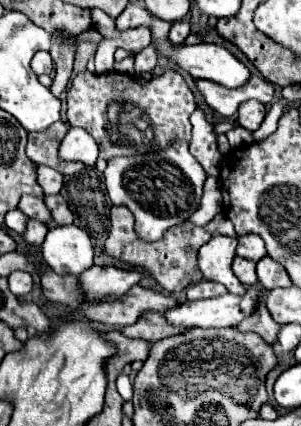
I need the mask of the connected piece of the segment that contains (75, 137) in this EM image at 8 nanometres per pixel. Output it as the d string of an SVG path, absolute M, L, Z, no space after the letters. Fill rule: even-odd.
M71 128L67 136L61 140L59 156L61 160L79 160L87 166L93 166L97 160L97 144L83 128Z

